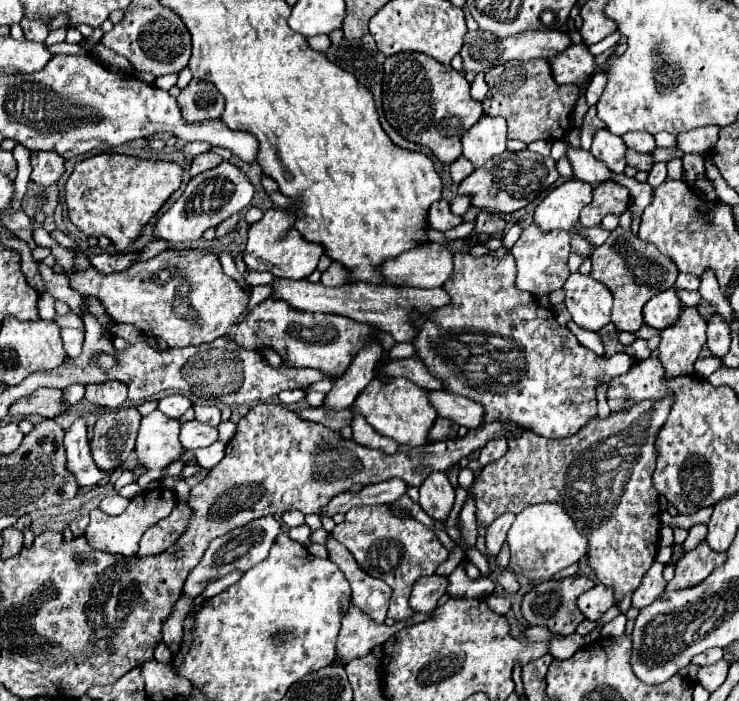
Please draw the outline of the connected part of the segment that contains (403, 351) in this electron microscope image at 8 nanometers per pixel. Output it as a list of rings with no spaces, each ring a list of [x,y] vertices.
[[[396,343],[388,351],[388,357],[390,359],[406,359],[406,357],[412,357],[412,355],[414,355],[414,347],[410,343]]]

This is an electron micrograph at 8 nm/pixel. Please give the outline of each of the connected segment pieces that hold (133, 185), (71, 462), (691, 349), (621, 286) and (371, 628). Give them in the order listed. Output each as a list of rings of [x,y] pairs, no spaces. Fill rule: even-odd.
[[[100,153],[78,161],[66,181],[66,205],[70,221],[86,237],[108,237],[116,251],[124,253],[148,221],[160,211],[182,183],[182,167],[168,161],[150,161],[130,155]]]
[[[76,417],[70,429],[64,435],[64,447],[68,455],[68,469],[74,473],[80,487],[96,485],[100,479],[110,477],[114,472],[108,473],[98,469],[90,455],[90,445],[86,437],[88,423],[84,417]]]
[[[684,309],[680,319],[672,325],[662,329],[660,333],[660,345],[658,345],[658,361],[662,363],[666,377],[672,379],[676,375],[686,375],[694,373],[694,361],[698,359],[700,349],[706,345],[706,321],[700,317],[698,311],[694,309]]]
[[[616,227],[610,237],[606,239],[604,245],[596,247],[592,253],[592,277],[600,283],[604,283],[612,297],[614,297],[614,307],[612,307],[612,323],[620,331],[638,331],[644,325],[642,309],[644,305],[658,293],[672,289],[674,281],[678,277],[676,265],[658,253],[654,245],[640,241],[632,231],[624,231]]]
[[[352,605],[350,613],[342,619],[336,655],[342,657],[342,665],[348,665],[352,659],[366,657],[366,653],[370,653],[372,647],[386,643],[386,639],[398,629],[398,625],[376,625],[360,609]]]

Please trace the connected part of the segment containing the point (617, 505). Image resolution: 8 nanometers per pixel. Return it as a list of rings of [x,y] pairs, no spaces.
[[[668,393],[658,401],[640,401],[632,407],[620,409],[618,413],[610,411],[608,417],[594,415],[576,435],[562,439],[546,439],[532,431],[522,431],[520,437],[508,435],[508,453],[488,463],[480,477],[474,479],[468,489],[470,497],[476,503],[478,525],[488,527],[494,519],[504,513],[520,513],[526,505],[550,501],[566,509],[566,513],[576,521],[580,533],[588,539],[588,565],[596,573],[596,581],[614,591],[616,603],[620,603],[628,593],[636,591],[644,573],[650,569],[656,551],[658,551],[658,491],[652,483],[654,465],[658,459],[656,453],[656,435],[670,415],[674,395]]]

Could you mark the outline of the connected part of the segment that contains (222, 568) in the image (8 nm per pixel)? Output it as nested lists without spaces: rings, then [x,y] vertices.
[[[260,517],[260,519],[250,521],[250,525],[238,527],[234,531],[230,531],[230,533],[214,539],[210,543],[210,547],[206,549],[202,561],[190,571],[190,575],[188,575],[188,579],[184,583],[182,593],[186,597],[198,597],[210,581],[220,579],[220,577],[224,577],[224,575],[228,575],[232,571],[242,571],[244,573],[244,571],[252,569],[254,565],[262,563],[266,559],[266,553],[274,545],[278,533],[280,533],[280,523],[274,517]]]

